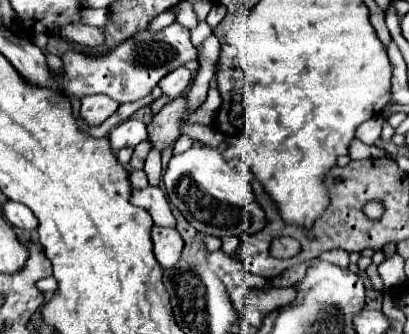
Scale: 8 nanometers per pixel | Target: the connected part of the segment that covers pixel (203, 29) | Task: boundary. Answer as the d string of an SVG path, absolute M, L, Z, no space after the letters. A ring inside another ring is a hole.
M199 22L193 30L191 30L191 42L195 44L195 46L199 46L209 34L211 34L213 30L209 28L209 24L207 22Z

